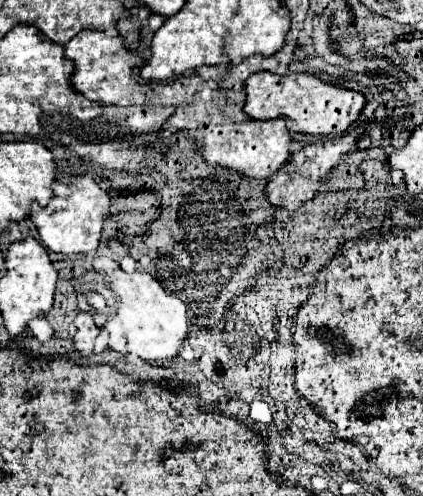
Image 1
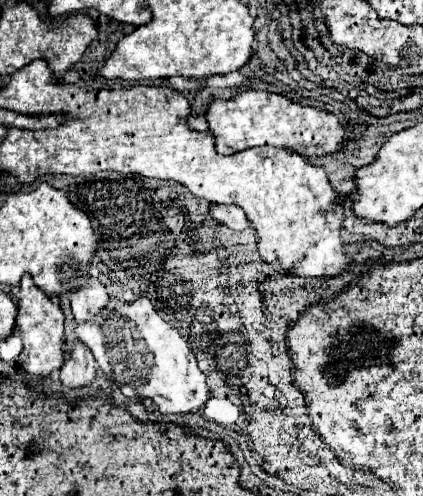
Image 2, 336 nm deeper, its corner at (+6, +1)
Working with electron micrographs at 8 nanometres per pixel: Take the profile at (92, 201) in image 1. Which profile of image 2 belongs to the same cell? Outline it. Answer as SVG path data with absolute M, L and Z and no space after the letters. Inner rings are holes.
M84 278L86 286L78 292L70 294L70 304L72 304L72 314L74 320L80 322L92 322L94 316L106 308L108 304L108 292L100 284L98 278Z

